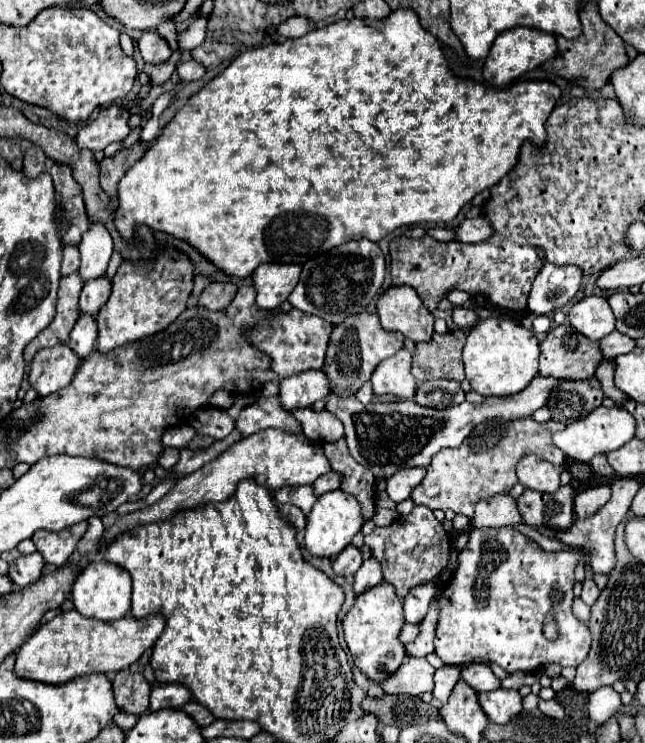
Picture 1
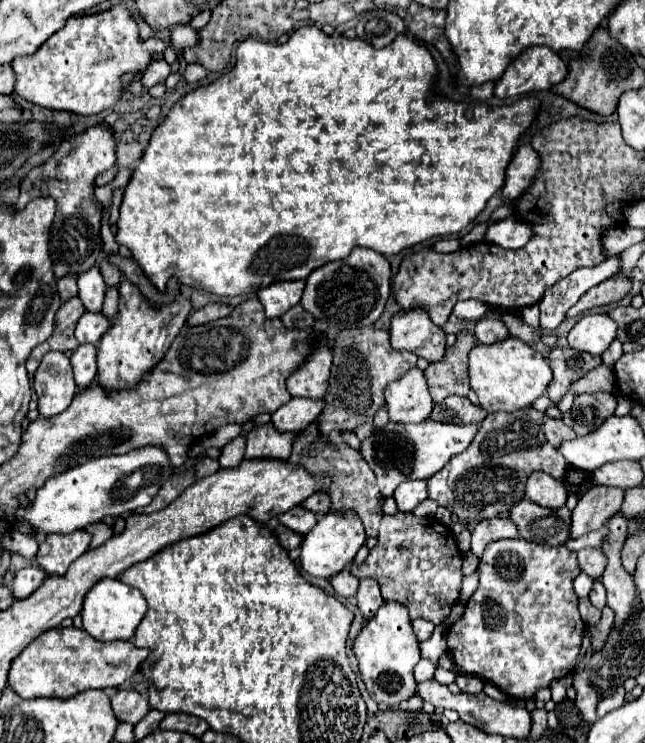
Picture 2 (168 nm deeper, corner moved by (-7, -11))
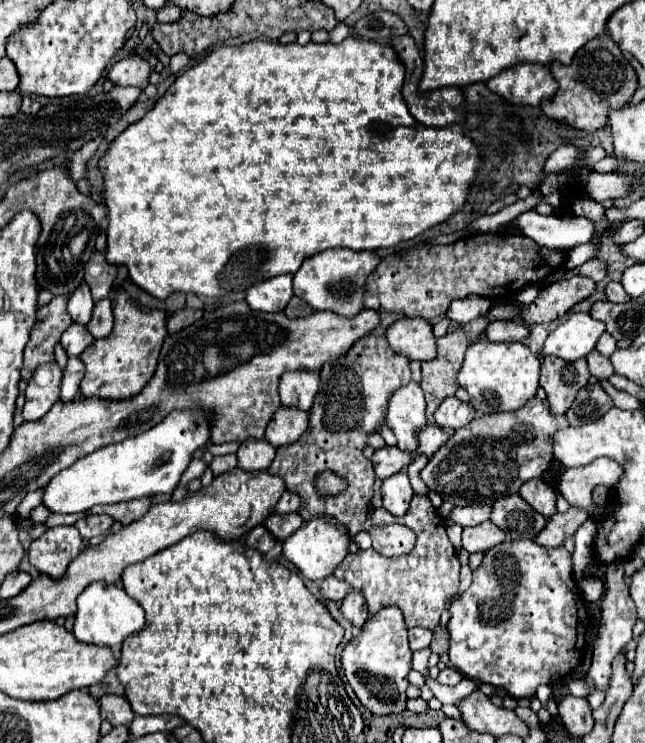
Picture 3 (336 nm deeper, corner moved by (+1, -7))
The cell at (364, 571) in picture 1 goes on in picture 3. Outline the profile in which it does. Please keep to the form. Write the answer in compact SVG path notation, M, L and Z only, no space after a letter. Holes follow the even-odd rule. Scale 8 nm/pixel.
M354 590L342 600L340 606L342 616L356 628L362 628L364 622L368 620L368 612L366 612L366 600L362 600L362 596L358 596Z

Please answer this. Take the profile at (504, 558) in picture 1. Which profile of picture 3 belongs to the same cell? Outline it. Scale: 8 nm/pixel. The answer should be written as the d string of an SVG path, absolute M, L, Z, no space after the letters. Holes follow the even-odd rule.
M506 540L502 542L498 548L490 548L490 552L486 552L482 564L474 570L474 578L472 584L466 592L462 592L450 606L450 622L448 622L448 632L450 632L450 664L460 670L462 674L466 674L468 678L476 680L476 682L486 682L492 684L496 688L504 688L510 696L514 698L530 698L536 694L536 688L540 684L550 686L552 682L556 682L558 678L562 678L570 668L576 668L582 652L584 652L584 642L586 642L586 628L588 628L588 612L586 606L582 602L578 584L574 580L572 574L572 556L570 552L560 546L560 548L546 548L546 546L538 546L534 540Z

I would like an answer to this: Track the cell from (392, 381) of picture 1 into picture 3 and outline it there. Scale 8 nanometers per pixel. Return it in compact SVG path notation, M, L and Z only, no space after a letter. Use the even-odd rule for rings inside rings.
M410 382L406 388L400 388L388 404L386 422L398 438L398 448L414 454L418 448L418 432L426 424L424 416L424 396L418 382Z

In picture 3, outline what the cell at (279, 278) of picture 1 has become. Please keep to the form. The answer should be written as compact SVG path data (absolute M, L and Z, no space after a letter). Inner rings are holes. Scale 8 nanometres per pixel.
M276 276L262 284L254 284L246 292L246 302L256 312L282 312L292 296L292 276Z

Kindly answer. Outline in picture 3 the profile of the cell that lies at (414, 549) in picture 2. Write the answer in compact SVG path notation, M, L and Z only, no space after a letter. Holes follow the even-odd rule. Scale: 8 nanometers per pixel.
M418 494L412 498L408 514L402 518L392 516L390 512L386 512L386 508L374 508L370 518L374 524L398 522L414 530L418 536L414 550L398 558L386 558L378 554L374 548L358 550L356 554L348 554L338 564L338 568L334 570L334 576L364 594L370 614L376 614L384 606L398 606L404 612L404 620L408 628L422 626L422 628L434 630L440 622L440 614L444 610L446 598L456 596L458 584L460 584L460 578L458 578L460 560L456 556L452 542L446 536L444 518L436 512L428 496L418 496Z

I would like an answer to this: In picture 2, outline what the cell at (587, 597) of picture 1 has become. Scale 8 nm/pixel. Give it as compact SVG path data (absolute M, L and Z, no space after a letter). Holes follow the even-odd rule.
M596 580L594 586L592 586L590 602L592 602L592 606L596 606L596 608L600 608L600 610L606 606L606 590L604 590L604 586L602 586L600 580Z

